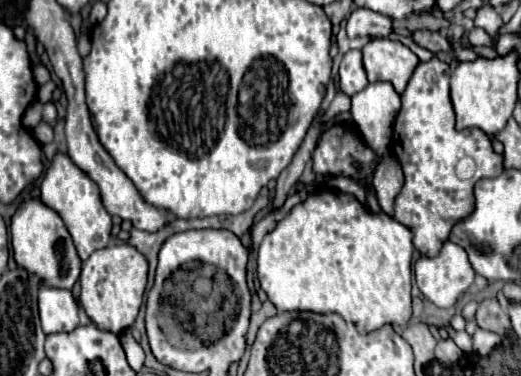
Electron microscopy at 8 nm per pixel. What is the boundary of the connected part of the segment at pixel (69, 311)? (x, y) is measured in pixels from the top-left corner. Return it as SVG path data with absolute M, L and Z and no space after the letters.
M45 288L39 290L39 316L45 334L71 332L77 328L77 302L69 290Z

